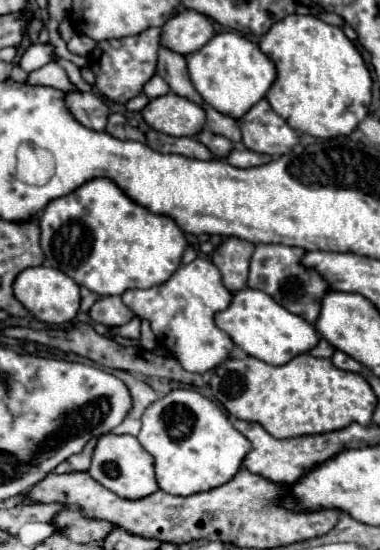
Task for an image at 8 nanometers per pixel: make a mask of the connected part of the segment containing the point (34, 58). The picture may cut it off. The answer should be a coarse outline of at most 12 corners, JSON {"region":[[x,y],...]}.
{"region":[[33,43],[19,57],[19,67],[27,73],[43,67],[53,47]]}

